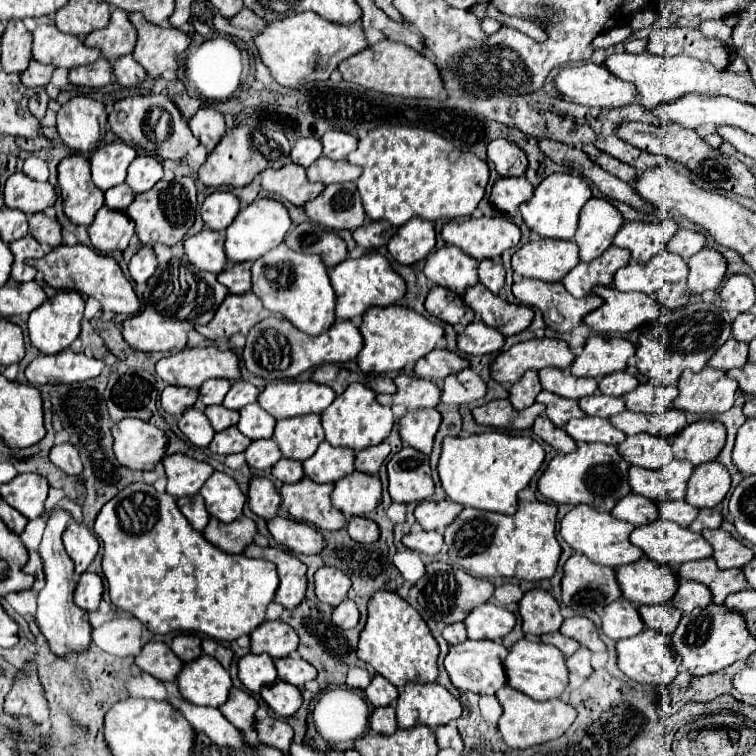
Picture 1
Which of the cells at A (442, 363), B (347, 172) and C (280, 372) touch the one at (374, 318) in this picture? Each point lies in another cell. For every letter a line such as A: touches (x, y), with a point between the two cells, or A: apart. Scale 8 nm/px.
A: touches (426, 354)
B: apart
C: touches (362, 342)

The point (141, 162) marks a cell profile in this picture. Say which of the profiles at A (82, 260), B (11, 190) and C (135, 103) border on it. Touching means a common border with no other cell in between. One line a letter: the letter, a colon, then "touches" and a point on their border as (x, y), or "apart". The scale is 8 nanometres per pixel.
A: apart
B: apart
C: touches (154, 155)

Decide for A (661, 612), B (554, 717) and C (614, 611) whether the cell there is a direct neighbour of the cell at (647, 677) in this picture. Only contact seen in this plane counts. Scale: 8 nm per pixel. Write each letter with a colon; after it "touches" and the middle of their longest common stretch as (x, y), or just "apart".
A: touches (658, 631)
B: apart
C: touches (632, 636)

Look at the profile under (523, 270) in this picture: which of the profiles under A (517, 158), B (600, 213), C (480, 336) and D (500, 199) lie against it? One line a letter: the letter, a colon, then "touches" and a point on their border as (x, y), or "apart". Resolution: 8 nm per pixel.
A: apart
B: touches (578, 249)
C: apart
D: apart

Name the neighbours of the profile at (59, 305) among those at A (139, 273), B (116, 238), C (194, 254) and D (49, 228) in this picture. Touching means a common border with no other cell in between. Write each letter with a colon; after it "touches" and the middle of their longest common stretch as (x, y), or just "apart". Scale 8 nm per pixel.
A: apart
B: apart
C: apart
D: apart

